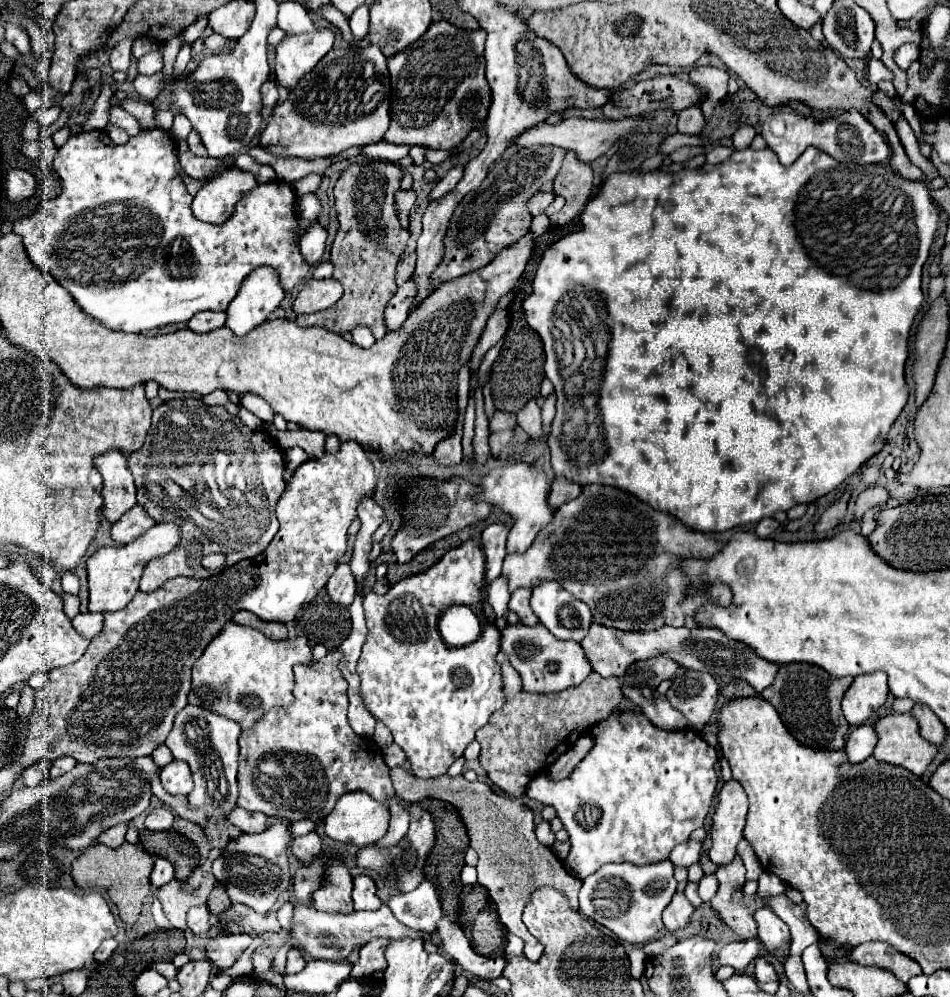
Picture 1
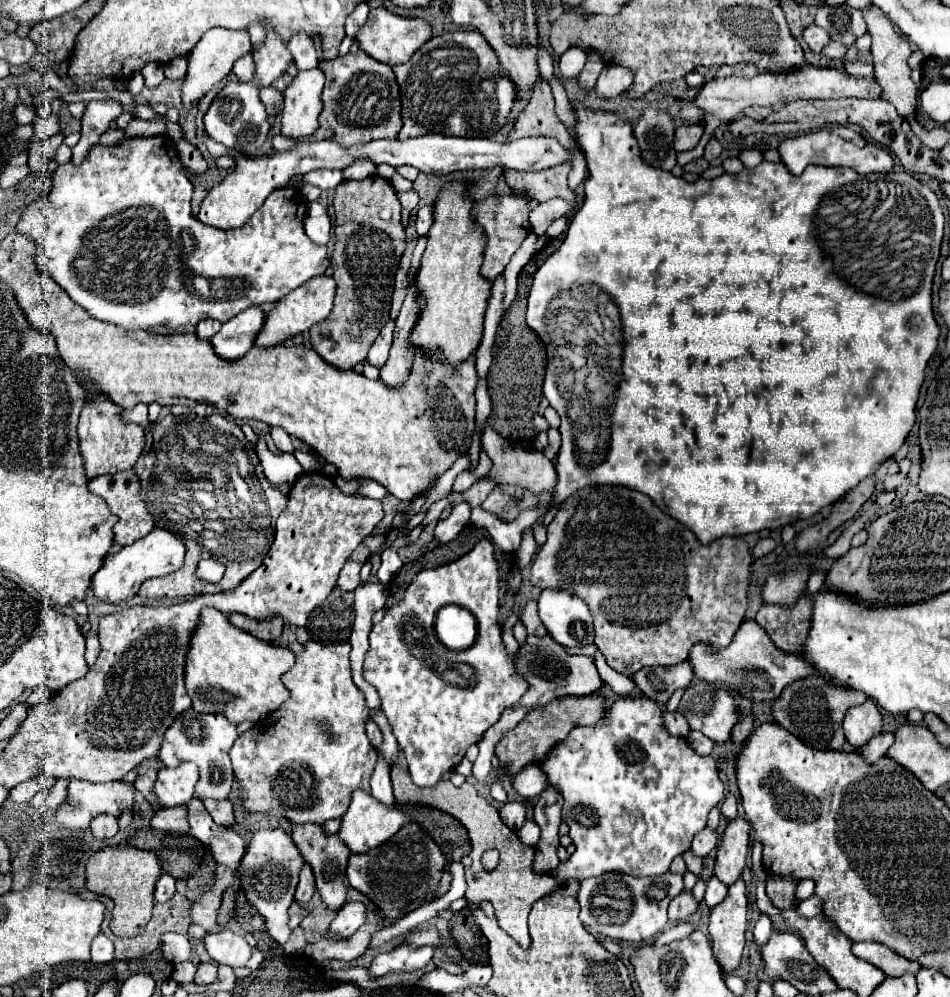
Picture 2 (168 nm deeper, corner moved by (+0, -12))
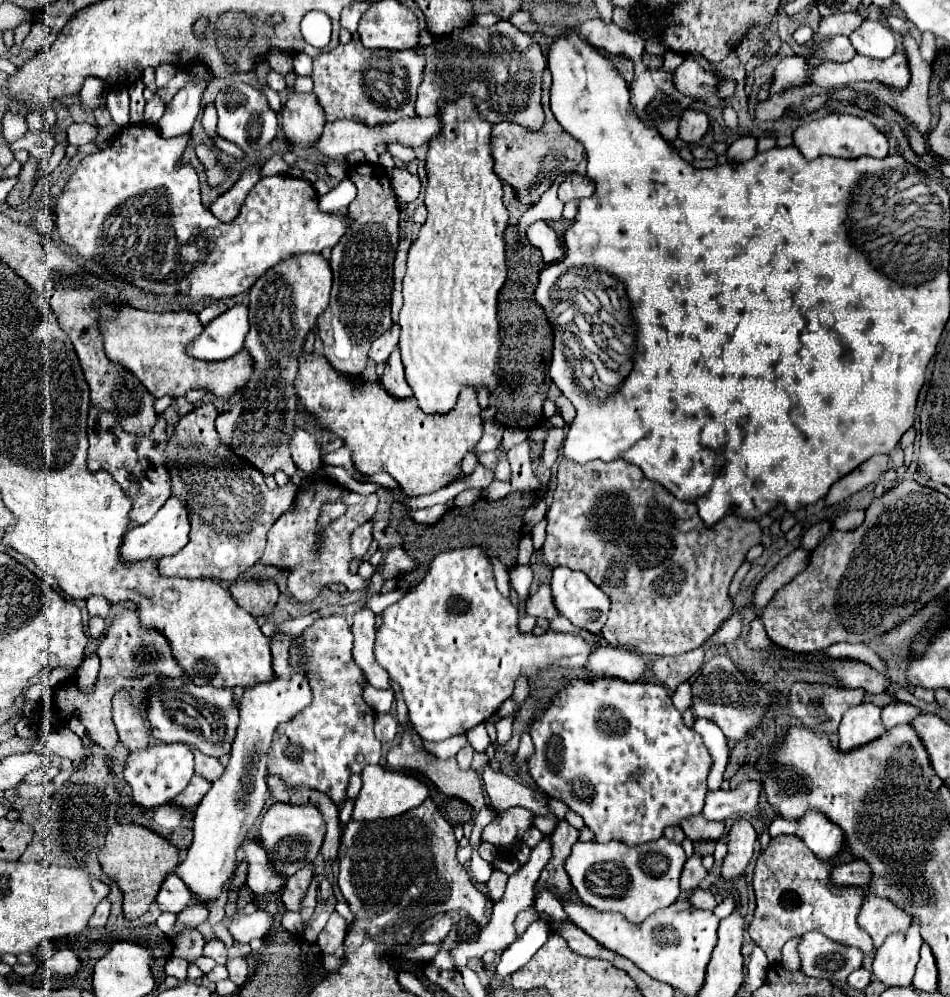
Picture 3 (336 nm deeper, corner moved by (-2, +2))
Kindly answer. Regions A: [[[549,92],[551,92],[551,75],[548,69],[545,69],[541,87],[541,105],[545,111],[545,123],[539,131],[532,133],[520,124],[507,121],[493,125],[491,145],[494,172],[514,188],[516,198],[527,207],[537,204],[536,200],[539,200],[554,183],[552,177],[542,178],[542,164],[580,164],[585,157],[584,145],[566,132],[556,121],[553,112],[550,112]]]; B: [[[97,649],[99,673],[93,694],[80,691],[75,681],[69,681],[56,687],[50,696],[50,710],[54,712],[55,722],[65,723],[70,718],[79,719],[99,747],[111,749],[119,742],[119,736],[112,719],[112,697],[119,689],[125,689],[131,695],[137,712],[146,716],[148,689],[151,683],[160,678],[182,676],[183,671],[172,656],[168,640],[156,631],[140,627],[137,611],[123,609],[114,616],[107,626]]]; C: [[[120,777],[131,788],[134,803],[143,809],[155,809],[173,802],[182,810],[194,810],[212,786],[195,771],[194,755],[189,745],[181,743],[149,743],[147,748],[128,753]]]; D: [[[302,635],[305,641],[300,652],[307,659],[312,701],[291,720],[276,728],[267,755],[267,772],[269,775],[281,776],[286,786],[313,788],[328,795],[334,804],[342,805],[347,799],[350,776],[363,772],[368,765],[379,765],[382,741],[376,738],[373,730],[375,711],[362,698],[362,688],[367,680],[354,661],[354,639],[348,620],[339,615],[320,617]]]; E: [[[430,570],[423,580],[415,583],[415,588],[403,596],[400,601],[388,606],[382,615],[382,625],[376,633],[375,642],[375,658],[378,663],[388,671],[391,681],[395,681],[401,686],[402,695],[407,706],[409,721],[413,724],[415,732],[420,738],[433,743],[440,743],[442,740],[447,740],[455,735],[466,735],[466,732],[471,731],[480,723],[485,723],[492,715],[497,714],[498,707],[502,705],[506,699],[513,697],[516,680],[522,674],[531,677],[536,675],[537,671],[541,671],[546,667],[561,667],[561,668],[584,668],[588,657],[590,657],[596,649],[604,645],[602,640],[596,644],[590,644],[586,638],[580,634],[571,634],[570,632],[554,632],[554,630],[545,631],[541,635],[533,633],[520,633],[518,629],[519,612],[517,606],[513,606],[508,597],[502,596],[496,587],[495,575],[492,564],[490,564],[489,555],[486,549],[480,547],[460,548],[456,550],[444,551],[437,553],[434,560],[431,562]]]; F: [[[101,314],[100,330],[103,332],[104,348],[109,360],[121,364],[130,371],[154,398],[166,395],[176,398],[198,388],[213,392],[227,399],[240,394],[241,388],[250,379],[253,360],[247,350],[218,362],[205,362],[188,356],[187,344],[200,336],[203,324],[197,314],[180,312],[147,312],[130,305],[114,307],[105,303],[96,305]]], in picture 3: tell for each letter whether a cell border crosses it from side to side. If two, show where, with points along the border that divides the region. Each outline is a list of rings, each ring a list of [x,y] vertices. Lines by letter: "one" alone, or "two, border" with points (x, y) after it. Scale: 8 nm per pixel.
A: one
B: one
C: two, border (194, 770), (187, 785), (173, 801)
D: one
E: one
F: one

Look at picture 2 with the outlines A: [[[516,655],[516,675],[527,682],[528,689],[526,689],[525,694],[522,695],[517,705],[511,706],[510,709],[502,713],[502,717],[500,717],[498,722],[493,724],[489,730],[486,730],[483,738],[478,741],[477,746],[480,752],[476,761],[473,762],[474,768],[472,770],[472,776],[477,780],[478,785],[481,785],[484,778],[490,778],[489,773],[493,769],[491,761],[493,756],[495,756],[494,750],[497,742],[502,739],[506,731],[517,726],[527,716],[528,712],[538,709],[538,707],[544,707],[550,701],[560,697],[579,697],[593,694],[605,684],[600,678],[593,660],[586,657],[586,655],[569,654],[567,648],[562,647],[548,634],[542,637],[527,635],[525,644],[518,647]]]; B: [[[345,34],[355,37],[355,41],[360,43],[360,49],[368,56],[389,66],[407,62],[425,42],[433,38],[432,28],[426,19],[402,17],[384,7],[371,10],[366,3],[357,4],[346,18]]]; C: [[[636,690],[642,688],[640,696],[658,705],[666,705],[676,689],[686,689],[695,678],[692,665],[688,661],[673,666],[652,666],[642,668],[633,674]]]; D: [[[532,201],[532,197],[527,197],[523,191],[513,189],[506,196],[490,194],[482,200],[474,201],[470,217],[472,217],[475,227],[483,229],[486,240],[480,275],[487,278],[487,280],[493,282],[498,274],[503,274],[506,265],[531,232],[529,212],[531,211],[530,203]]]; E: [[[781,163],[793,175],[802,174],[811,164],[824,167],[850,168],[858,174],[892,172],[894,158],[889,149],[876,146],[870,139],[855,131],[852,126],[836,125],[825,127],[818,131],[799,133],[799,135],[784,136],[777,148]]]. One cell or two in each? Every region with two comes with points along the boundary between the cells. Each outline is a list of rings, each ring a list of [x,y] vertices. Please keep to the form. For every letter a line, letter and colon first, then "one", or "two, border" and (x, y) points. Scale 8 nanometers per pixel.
A: one
B: two, border (369, 9), (367, 17), (355, 33), (355, 37)
C: one
D: one
E: one

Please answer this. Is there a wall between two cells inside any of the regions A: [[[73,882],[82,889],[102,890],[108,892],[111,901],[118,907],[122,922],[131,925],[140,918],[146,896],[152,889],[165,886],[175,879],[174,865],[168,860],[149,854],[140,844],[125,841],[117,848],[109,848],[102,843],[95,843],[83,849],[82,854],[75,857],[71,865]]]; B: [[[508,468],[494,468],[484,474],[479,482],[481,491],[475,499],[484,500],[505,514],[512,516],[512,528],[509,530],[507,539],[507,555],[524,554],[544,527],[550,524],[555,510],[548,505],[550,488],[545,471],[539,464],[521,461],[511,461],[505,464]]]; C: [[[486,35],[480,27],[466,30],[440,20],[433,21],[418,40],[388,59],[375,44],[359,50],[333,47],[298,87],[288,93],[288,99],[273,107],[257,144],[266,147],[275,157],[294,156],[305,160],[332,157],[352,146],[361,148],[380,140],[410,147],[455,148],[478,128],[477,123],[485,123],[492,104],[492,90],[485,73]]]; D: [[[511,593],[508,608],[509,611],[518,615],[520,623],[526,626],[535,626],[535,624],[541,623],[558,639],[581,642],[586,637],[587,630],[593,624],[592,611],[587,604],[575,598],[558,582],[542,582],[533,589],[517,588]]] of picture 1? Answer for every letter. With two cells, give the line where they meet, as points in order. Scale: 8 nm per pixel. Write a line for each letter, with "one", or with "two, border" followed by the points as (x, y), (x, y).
A: two, border (155, 857), (149, 876), (152, 888)
B: one
C: two, border (387, 59), (386, 67), (390, 82), (390, 120), (383, 134), (383, 139)
D: two, border (533, 589), (529, 606), (539, 622)

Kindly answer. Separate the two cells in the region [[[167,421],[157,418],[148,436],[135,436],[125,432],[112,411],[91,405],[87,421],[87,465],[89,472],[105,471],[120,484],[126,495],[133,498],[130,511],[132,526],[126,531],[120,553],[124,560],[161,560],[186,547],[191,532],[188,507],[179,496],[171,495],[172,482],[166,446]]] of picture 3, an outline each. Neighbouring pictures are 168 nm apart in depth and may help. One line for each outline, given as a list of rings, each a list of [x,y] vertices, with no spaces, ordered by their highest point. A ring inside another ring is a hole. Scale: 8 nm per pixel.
[[[91,405],[87,421],[87,465],[89,472],[105,471],[120,484],[126,495],[133,498],[130,511],[131,524],[142,525],[154,518],[154,515],[171,495],[172,482],[169,476],[169,463],[166,446],[169,436],[166,434],[167,421],[157,418],[148,436],[135,436],[125,432],[112,411]]]
[[[170,495],[164,506],[156,512],[154,518],[142,525],[133,525],[129,527],[124,535],[120,553],[124,560],[134,562],[137,560],[154,559],[161,560],[166,556],[174,555],[186,547],[189,542],[191,532],[191,520],[189,520],[188,507],[179,496]]]

